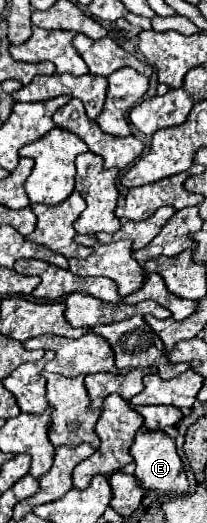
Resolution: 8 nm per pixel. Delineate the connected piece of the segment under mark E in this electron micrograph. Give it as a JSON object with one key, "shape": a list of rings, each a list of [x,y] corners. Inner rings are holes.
{"shape":[[[145,431],[135,435],[135,441],[129,449],[135,459],[135,479],[143,489],[159,489],[159,491],[177,491],[185,493],[189,489],[187,475],[183,471],[181,457],[177,455],[175,441],[161,431]]]}

